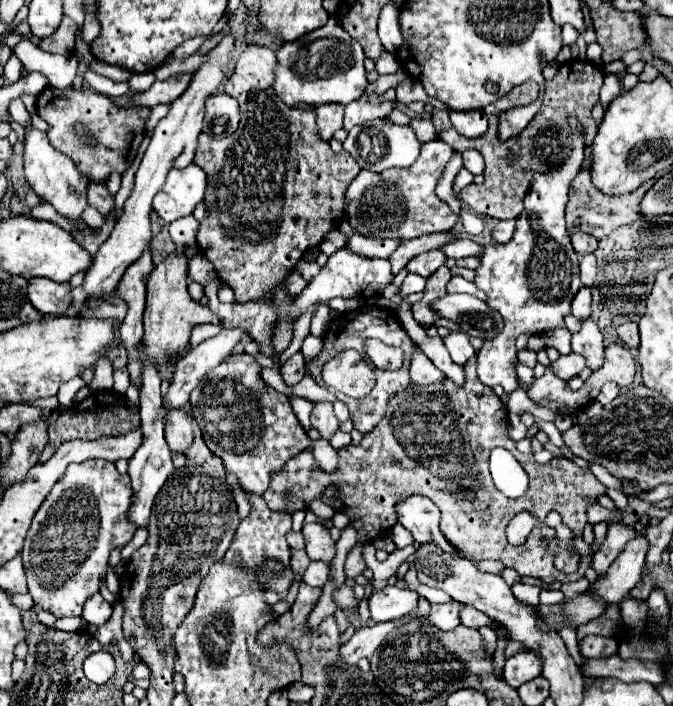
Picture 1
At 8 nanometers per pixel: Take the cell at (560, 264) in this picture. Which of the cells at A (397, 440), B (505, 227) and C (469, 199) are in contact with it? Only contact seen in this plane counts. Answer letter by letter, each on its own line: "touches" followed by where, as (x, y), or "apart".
A: touches (478, 377)
B: touches (512, 235)
C: touches (562, 161)

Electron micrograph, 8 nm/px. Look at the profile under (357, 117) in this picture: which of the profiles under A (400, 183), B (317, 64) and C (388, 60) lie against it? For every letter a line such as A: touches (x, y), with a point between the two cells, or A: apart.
A: apart
B: touches (355, 100)
C: apart

